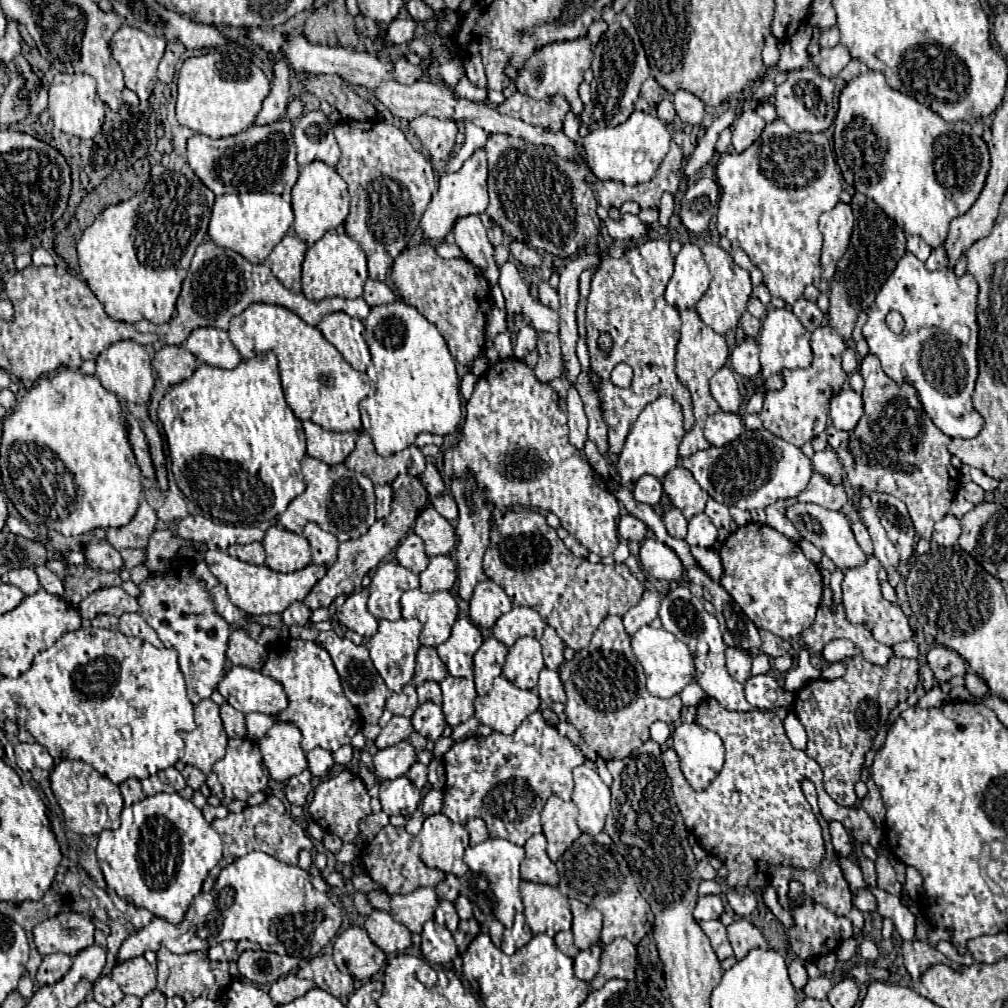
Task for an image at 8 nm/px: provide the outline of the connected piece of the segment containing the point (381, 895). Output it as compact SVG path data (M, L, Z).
M368 892L366 894L370 904L376 908L376 910L384 910L384 912L390 912L390 896L386 892Z

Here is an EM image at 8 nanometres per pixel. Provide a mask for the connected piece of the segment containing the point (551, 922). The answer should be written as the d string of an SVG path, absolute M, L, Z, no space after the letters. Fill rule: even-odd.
M522 880L520 894L524 900L526 924L534 934L554 936L560 930L570 930L570 904L568 898L556 886Z

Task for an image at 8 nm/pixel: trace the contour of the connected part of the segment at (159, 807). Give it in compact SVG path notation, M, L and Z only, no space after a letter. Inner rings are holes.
M154 794L144 798L132 807L124 807L120 816L118 830L104 830L96 846L98 864L104 872L104 880L116 894L136 908L146 908L154 916L164 918L172 924L182 922L192 898L202 890L202 882L208 872L222 858L222 840L220 834L204 820L202 812L180 794Z

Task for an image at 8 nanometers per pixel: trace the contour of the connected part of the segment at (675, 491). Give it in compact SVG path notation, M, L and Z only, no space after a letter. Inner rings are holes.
M676 466L674 470L670 470L664 478L664 492L668 494L672 504L684 514L686 520L704 512L708 492L704 492L698 486L698 482L690 474L690 470L686 470L682 466Z

